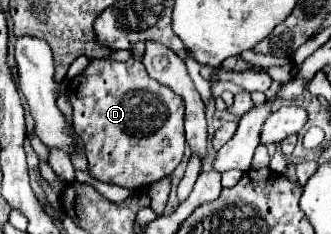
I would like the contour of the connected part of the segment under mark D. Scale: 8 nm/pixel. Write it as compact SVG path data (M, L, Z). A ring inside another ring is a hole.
M92 59L88 67L68 83L68 99L74 107L74 129L82 137L88 157L90 175L104 183L122 185L128 189L146 187L170 175L184 157L184 101L178 93L154 81L142 61L112 61Z

